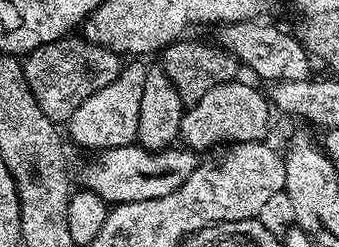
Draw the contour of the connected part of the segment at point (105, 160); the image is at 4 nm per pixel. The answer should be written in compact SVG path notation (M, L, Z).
M132 143L125 147L113 147L104 149L98 154L96 161L91 161L83 169L82 188L93 191L105 202L112 206L121 203L133 203L134 201L144 201L145 199L161 199L161 195L169 195L169 191L175 191L193 175L193 171L199 168L200 158L186 147L172 147L170 149L156 149L154 151L143 149L138 143Z

